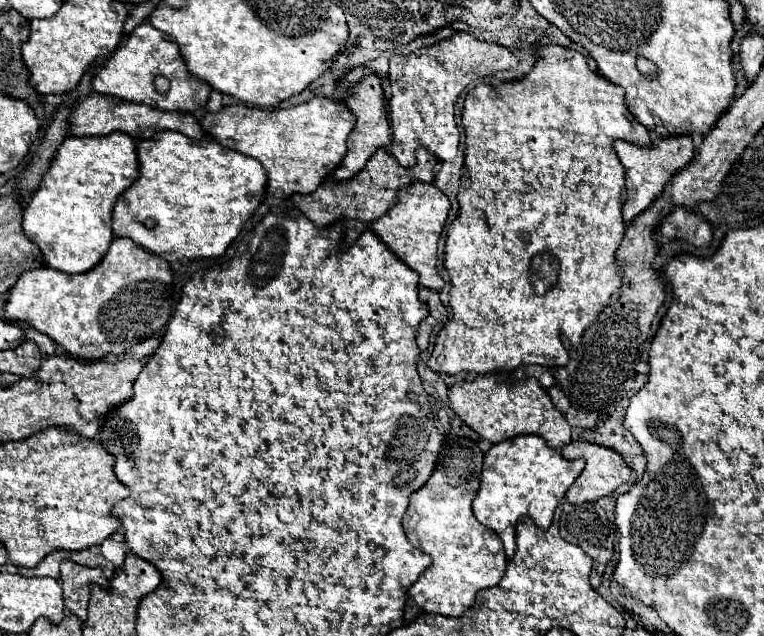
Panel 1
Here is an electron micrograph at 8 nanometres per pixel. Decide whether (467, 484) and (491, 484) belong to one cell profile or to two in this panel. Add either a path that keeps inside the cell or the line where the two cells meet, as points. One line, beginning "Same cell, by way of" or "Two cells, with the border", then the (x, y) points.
Two cells, with the border (485, 454), (482, 472), (480, 473), (480, 486), (471, 508), (476, 519), (498, 535), (503, 543), (506, 557), (509, 560)

